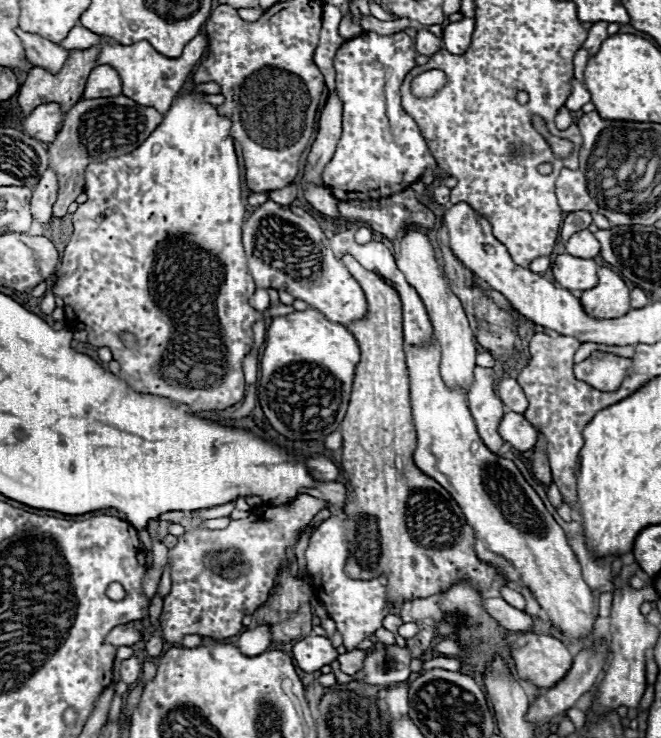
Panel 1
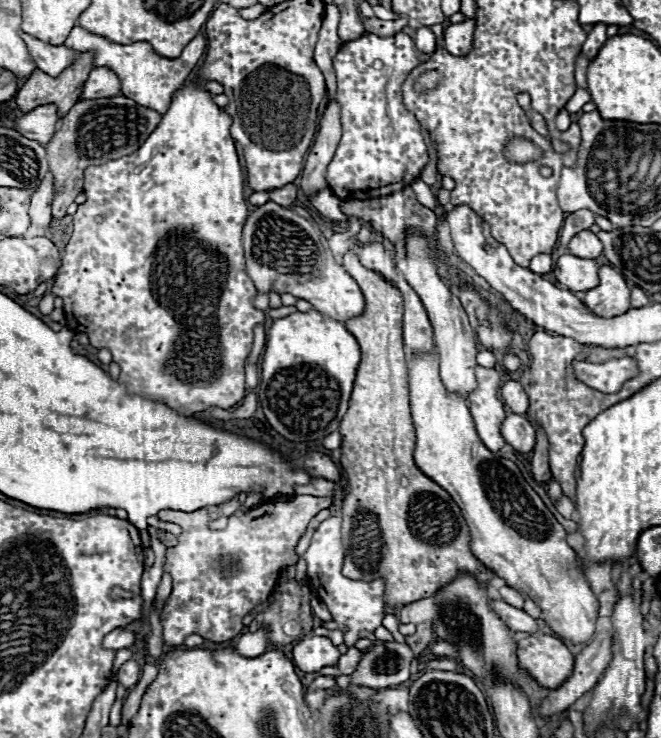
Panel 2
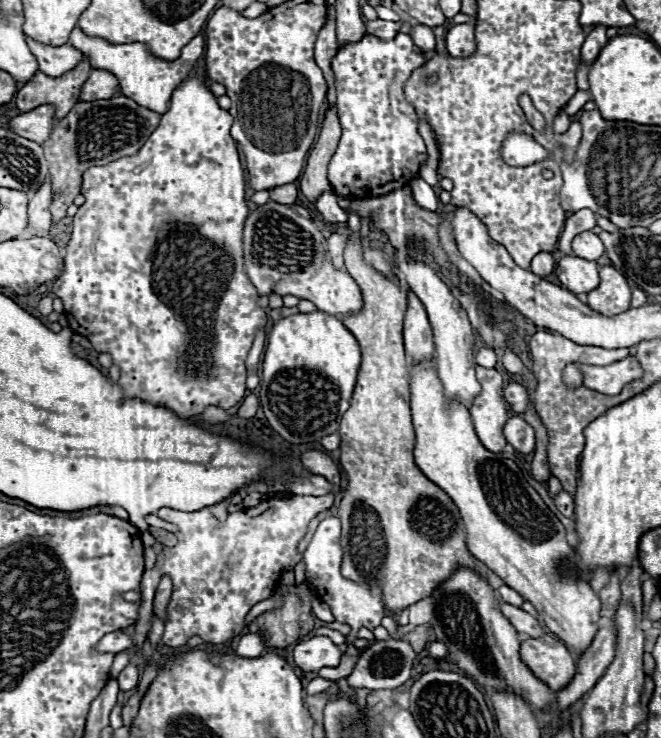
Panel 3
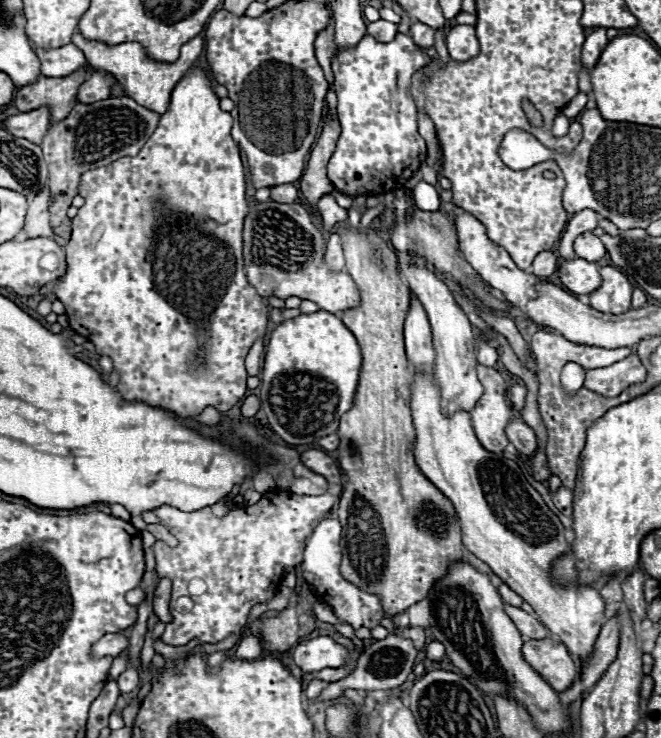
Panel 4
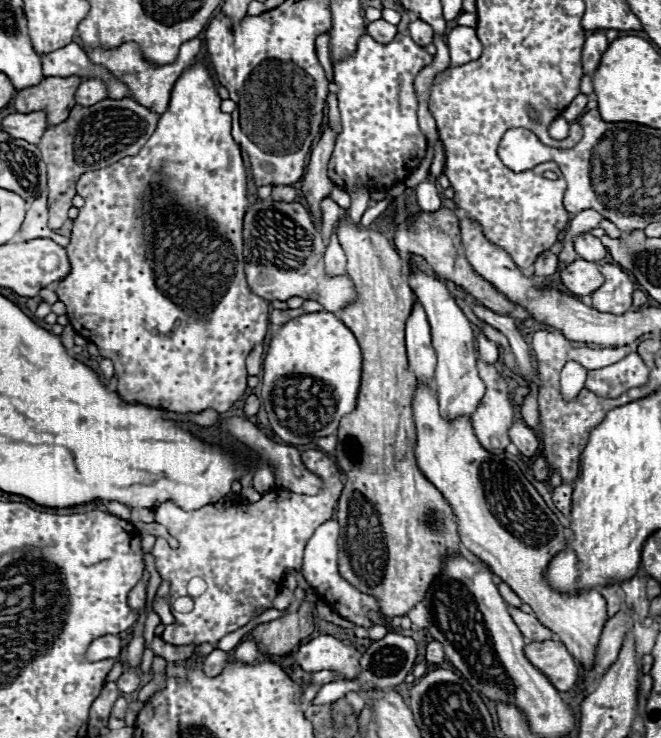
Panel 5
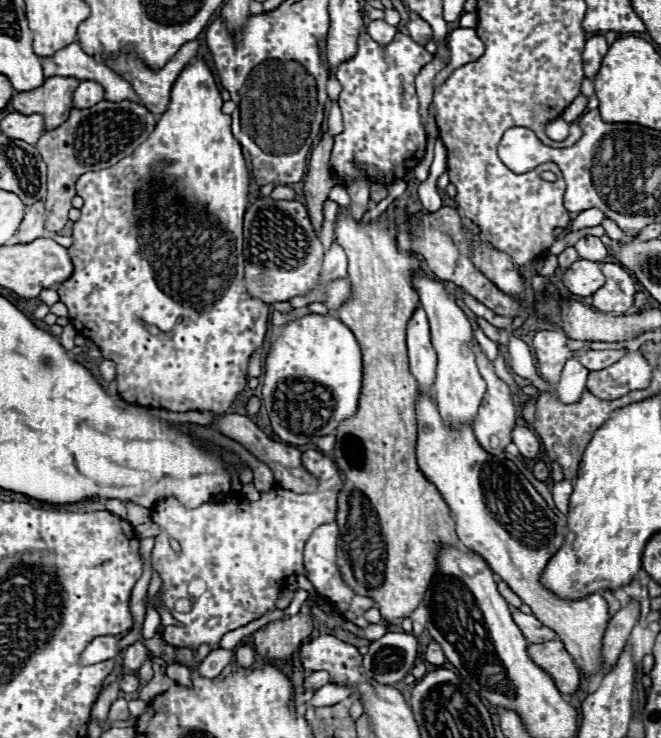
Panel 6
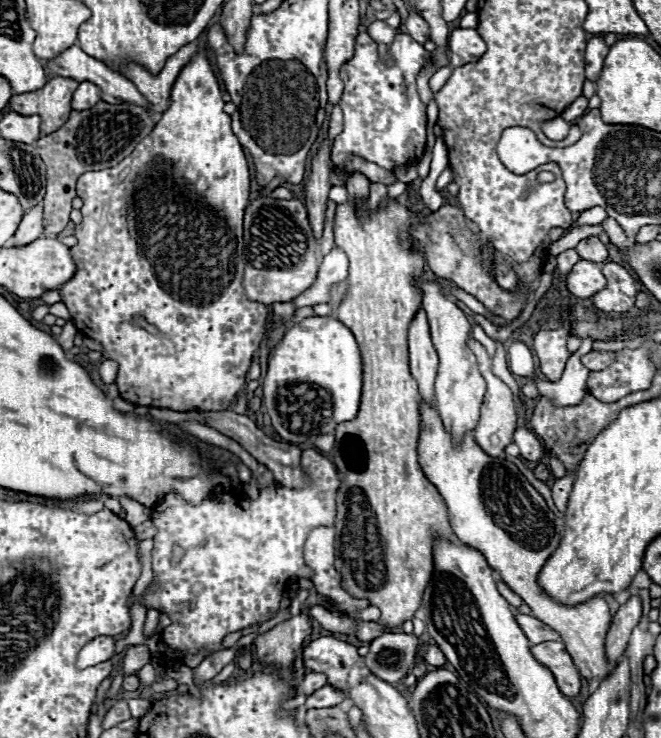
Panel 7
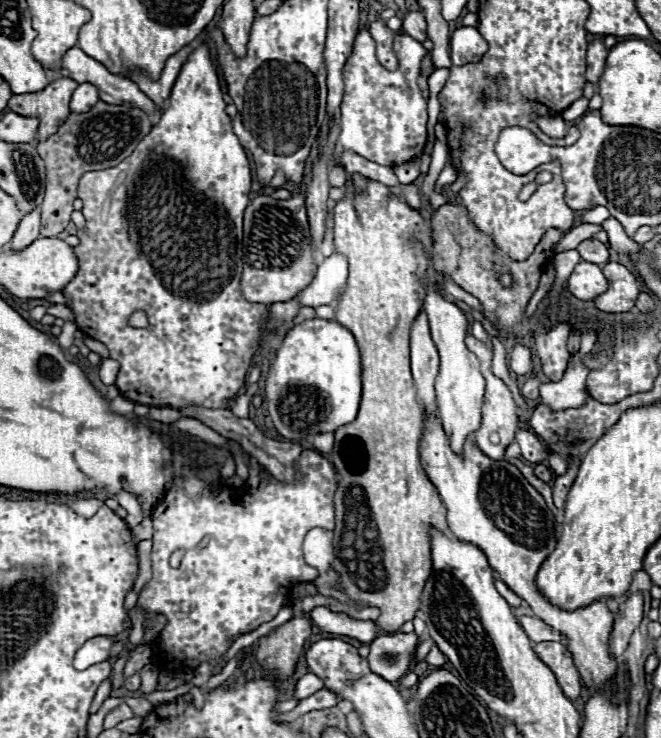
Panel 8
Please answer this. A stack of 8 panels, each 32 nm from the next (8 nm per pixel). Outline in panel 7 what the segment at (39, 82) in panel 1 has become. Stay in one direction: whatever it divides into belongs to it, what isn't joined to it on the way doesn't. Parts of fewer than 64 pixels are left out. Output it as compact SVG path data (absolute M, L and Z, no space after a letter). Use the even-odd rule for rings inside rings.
M56 76L48 80L40 90L26 92L26 94L14 94L10 98L10 106L14 112L32 116L38 114L42 118L42 136L58 130L62 122L66 122L72 106L72 94L78 88L78 82L72 78Z

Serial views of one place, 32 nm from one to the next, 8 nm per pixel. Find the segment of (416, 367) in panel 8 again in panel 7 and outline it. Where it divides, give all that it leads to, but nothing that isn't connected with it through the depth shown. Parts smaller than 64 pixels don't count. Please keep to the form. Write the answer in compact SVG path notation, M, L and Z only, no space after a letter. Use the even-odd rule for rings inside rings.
M420 308L408 328L408 350L410 350L410 372L418 382L420 396L426 402L434 402L434 380L438 370L438 354L430 342L430 330L426 312Z

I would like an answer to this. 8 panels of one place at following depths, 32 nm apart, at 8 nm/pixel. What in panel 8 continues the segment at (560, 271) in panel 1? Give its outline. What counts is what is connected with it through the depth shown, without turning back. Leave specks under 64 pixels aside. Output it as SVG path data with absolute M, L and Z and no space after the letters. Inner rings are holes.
M578 262L568 278L568 290L580 300L594 300L608 288L608 280L602 274L602 268L592 262Z

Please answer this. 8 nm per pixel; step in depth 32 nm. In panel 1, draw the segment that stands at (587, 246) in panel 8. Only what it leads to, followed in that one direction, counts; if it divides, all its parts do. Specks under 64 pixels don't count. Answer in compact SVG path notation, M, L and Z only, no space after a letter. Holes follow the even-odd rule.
M578 230L568 238L566 252L578 258L594 258L600 254L600 244L590 230Z

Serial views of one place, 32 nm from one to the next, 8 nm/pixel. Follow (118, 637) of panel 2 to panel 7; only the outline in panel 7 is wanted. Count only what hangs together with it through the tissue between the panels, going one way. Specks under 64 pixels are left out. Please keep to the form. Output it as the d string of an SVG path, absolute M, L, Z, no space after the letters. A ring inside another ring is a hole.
M98 636L94 640L90 640L78 654L78 668L86 668L86 666L94 666L100 662L106 662L114 656L114 644L116 640L112 636Z

